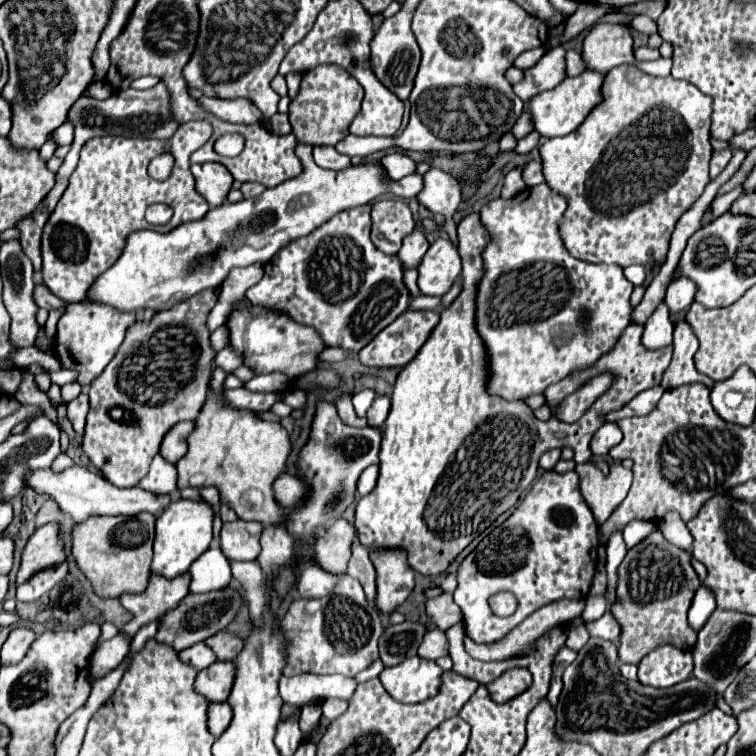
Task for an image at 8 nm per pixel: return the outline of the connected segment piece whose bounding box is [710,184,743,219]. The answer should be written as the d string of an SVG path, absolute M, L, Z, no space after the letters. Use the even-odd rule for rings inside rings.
M742 184L732 191L715 198L710 205L710 215L715 219L728 211L732 203L743 194Z

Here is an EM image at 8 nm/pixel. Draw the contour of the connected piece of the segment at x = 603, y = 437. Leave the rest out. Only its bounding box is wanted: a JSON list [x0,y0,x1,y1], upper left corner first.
[590,423,622,457]

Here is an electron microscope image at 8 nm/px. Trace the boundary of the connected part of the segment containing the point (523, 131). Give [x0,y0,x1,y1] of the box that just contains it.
[512,113,532,139]

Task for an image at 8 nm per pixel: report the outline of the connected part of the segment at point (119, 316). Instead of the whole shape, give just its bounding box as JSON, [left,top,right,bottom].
[56,303,136,385]

